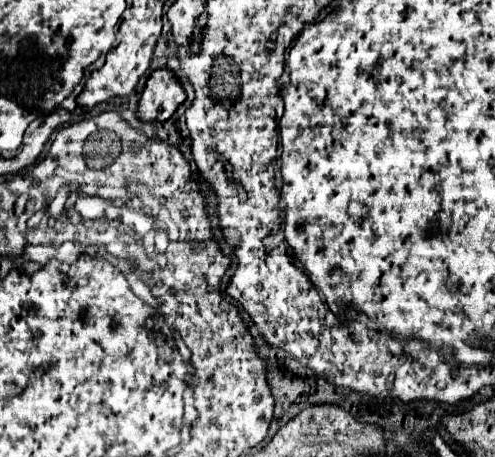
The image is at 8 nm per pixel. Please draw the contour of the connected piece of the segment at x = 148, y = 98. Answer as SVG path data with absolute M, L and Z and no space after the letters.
M155 70L145 84L135 114L143 122L165 122L183 100L185 92L175 74L169 70Z

